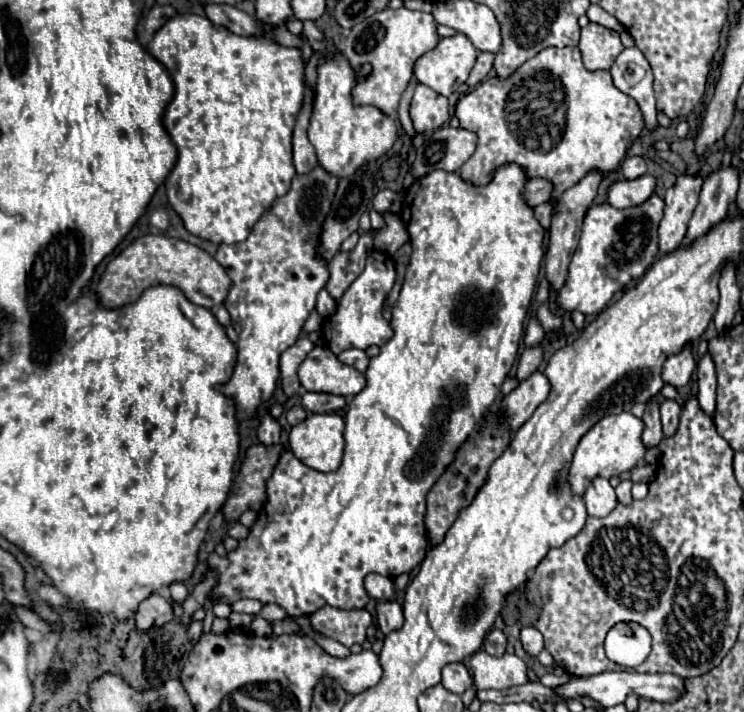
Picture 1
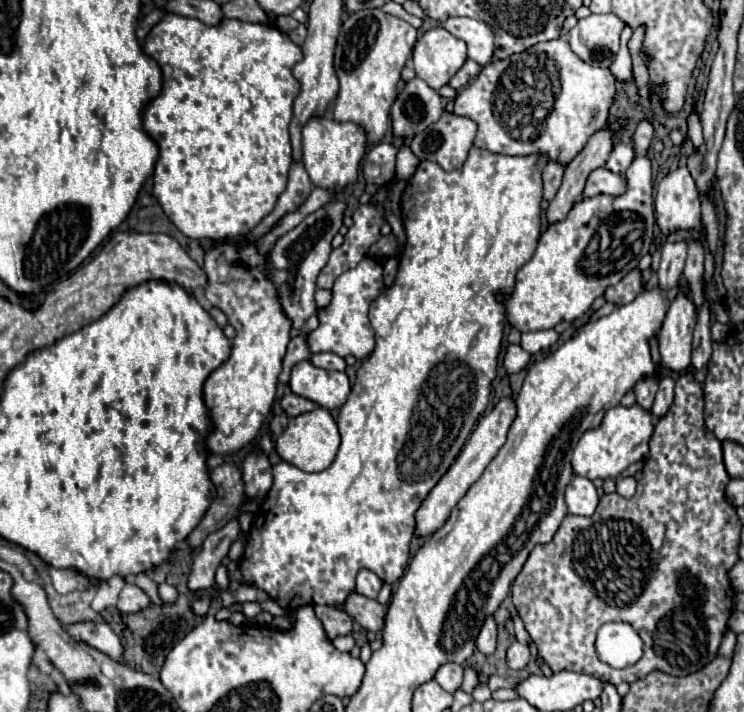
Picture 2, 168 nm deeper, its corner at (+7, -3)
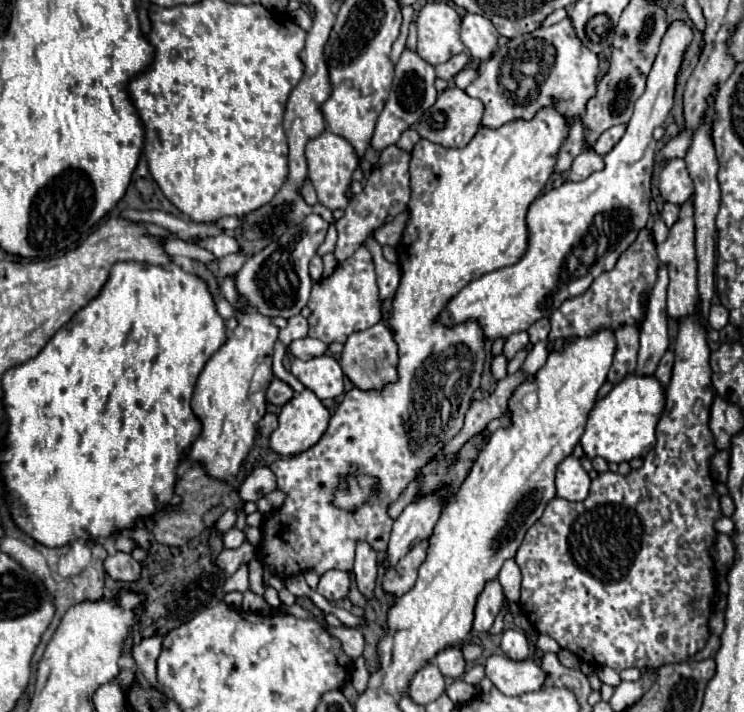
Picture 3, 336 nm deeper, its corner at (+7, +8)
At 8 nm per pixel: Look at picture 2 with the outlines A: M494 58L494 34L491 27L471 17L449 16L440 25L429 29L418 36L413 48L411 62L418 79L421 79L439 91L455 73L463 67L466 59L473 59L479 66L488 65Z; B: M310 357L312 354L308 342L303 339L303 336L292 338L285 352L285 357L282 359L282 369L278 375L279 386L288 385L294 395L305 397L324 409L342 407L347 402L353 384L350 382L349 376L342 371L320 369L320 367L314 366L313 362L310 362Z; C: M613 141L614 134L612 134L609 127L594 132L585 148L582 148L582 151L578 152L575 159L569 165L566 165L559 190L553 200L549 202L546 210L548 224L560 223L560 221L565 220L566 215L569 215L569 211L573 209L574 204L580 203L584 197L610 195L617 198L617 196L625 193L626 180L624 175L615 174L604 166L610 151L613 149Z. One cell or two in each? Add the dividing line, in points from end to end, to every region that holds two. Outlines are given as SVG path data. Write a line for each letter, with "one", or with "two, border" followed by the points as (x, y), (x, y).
A: two, border (439, 26), (444, 27), (465, 44), (468, 58)
B: two, border (309, 359), (297, 362), (290, 369), (287, 384)
C: two, border (604, 166), (595, 168), (585, 179), (582, 190), (584, 196)

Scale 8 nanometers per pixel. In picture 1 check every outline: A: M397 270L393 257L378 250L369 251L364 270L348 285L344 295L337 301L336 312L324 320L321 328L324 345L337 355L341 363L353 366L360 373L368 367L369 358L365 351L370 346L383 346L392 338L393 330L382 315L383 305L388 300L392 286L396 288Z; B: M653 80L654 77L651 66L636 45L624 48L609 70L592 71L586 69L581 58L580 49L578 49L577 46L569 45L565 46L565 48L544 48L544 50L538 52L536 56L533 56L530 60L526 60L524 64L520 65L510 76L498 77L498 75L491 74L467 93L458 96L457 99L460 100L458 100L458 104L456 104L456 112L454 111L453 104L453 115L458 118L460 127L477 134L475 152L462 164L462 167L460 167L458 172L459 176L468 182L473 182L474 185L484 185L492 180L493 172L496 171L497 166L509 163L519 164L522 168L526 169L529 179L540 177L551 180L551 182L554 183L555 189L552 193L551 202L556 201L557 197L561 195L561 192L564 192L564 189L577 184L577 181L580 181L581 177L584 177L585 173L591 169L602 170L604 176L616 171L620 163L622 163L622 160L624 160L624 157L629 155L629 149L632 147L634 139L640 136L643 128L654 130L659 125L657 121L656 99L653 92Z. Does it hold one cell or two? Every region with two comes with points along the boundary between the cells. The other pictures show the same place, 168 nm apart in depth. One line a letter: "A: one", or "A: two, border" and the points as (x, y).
A: two, border (364, 351), (351, 347), (336, 354)
B: two, border (609, 70), (612, 82), (639, 105), (645, 127)

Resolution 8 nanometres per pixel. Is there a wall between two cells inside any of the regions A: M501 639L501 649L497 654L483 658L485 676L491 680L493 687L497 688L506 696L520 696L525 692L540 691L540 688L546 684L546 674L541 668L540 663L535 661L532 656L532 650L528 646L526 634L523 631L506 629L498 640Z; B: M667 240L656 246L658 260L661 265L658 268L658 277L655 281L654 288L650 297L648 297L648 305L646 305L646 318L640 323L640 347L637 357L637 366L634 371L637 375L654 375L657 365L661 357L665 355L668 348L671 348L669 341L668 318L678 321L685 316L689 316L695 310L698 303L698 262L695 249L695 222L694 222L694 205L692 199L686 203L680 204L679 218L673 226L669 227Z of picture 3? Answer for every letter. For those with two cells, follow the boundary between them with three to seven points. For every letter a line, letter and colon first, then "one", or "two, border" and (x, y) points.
A: two, border (498, 651), (513, 660), (531, 657)
B: two, border (661, 264), (666, 267), (668, 275), (665, 311), (669, 317)

